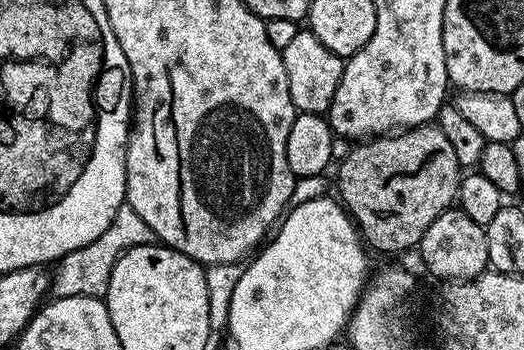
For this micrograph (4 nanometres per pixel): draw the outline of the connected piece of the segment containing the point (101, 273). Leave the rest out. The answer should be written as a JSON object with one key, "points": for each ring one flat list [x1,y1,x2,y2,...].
{"points":[[121,204,115,218,111,218,111,226,107,226,107,230,103,230,103,234,99,234,99,238,95,238,95,242,87,242,87,246,83,246,79,250,71,250,71,254,67,254,63,259,57,261,55,265,57,273,54,271,51,276,52,295,63,298,104,297,115,262,119,262,119,258,123,254,127,254,127,250,131,250,135,246,152,244,154,240,153,231,147,226,147,222,143,222,143,218,139,218,139,214,135,214,135,210,131,210,129,204]]}

